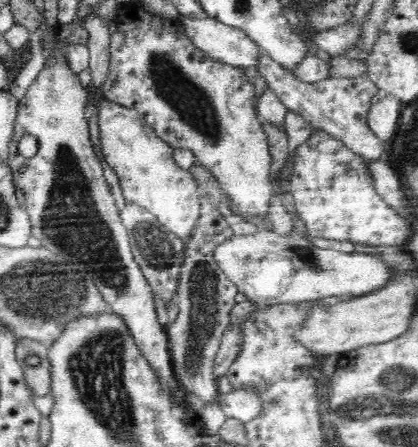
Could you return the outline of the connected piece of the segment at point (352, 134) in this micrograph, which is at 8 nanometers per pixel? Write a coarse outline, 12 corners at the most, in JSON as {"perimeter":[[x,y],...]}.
{"perimeter":[[265,52],[258,73],[282,104],[369,162],[368,75],[306,82]]}

